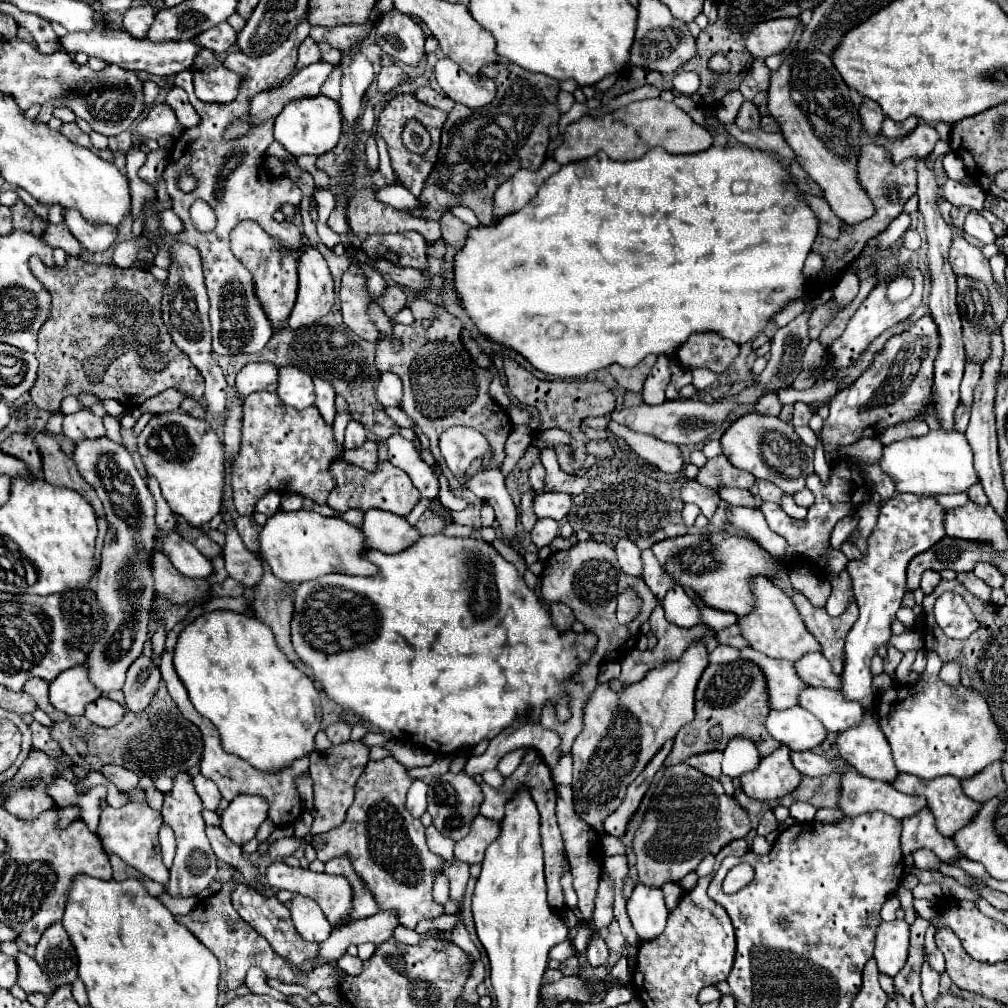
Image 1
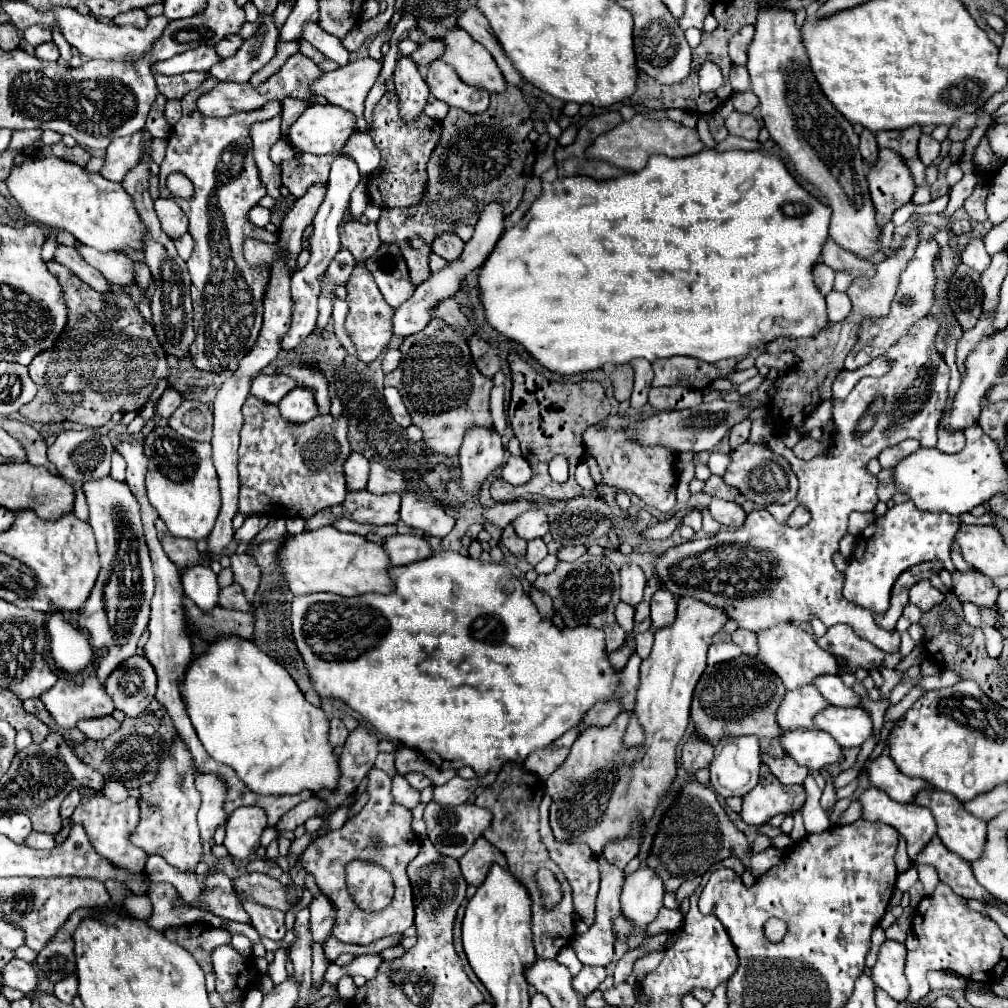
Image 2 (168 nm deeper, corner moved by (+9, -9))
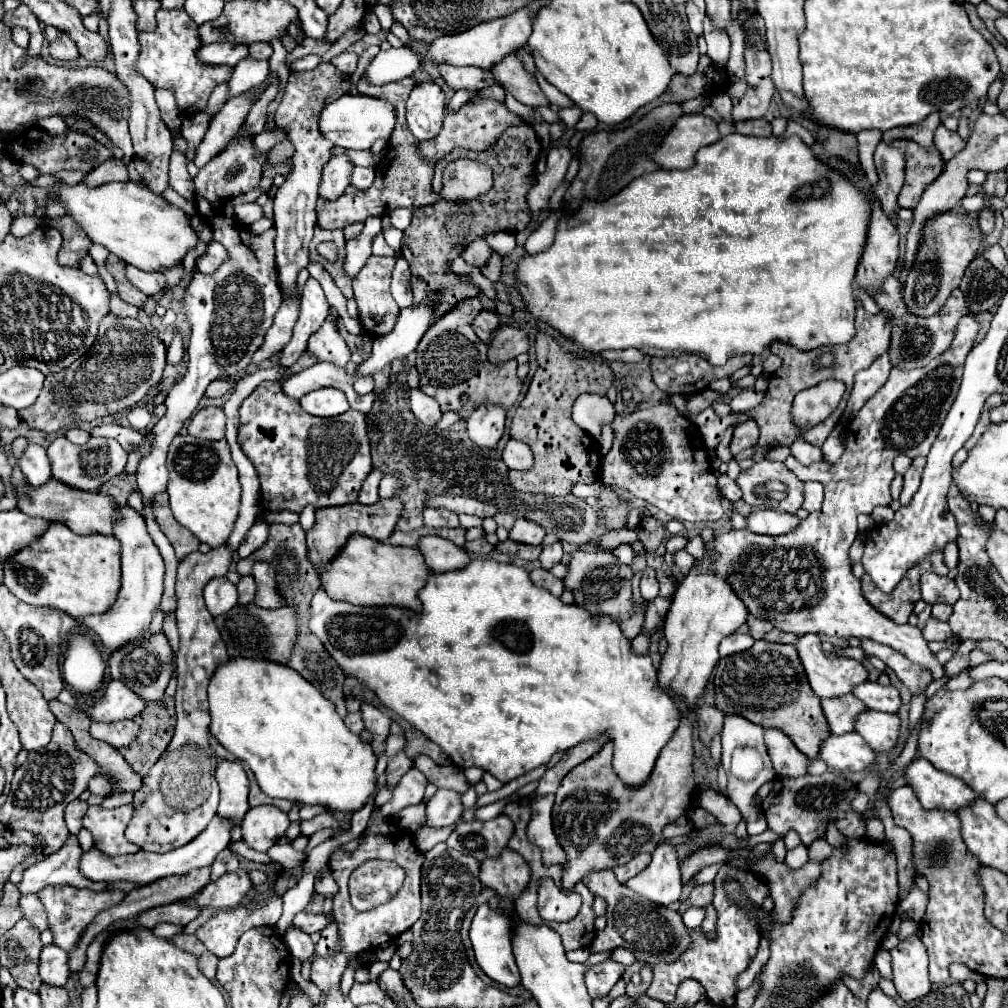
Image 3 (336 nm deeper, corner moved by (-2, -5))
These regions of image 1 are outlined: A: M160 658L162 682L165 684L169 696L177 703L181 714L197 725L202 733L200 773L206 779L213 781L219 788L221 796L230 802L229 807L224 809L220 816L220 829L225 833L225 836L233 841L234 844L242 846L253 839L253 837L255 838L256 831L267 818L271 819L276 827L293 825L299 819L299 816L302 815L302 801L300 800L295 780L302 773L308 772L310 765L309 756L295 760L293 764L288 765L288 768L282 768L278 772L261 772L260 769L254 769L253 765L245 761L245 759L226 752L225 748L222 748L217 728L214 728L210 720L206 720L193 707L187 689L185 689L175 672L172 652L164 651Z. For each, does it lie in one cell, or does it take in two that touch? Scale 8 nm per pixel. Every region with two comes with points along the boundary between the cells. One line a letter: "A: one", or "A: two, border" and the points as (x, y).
A: two, border (230, 802), (241, 792), (262, 796), (268, 806), (268, 817)

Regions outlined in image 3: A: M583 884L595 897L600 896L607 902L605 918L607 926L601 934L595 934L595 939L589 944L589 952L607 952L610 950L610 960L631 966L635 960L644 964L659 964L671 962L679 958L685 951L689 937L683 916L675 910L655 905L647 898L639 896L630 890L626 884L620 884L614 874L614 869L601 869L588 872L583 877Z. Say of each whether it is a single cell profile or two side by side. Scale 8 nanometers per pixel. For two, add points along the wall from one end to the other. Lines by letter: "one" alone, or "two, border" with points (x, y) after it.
A: two, border (610, 950), (620, 945), (628, 949), (636, 959)

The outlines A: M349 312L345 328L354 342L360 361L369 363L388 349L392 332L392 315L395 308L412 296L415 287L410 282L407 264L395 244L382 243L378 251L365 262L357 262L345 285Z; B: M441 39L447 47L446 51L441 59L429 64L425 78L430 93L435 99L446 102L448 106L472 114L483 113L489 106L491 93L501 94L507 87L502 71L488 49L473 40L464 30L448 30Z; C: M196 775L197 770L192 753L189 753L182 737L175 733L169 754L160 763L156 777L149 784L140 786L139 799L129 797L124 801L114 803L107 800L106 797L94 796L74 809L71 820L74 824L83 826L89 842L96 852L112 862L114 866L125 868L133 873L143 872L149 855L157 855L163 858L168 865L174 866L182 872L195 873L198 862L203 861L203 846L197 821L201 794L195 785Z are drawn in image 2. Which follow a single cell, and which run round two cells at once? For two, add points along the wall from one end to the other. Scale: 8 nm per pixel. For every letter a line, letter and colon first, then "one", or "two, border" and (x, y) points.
A: two, border (365, 262), (381, 295), (394, 309)
B: two, border (441, 59), (466, 83), (482, 87), (491, 92)
C: two, border (138, 799), (139, 819), (135, 828), (128, 835), (128, 838), (148, 855)

